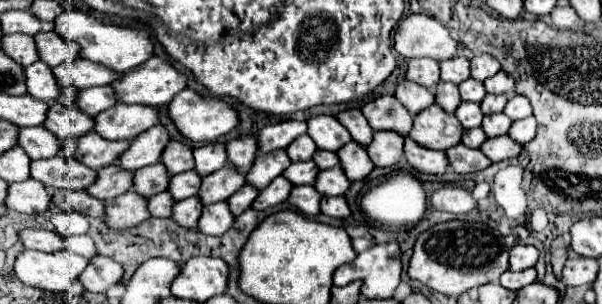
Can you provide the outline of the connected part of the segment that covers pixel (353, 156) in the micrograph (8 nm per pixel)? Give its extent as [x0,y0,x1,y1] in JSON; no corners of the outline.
[338,141,374,183]

